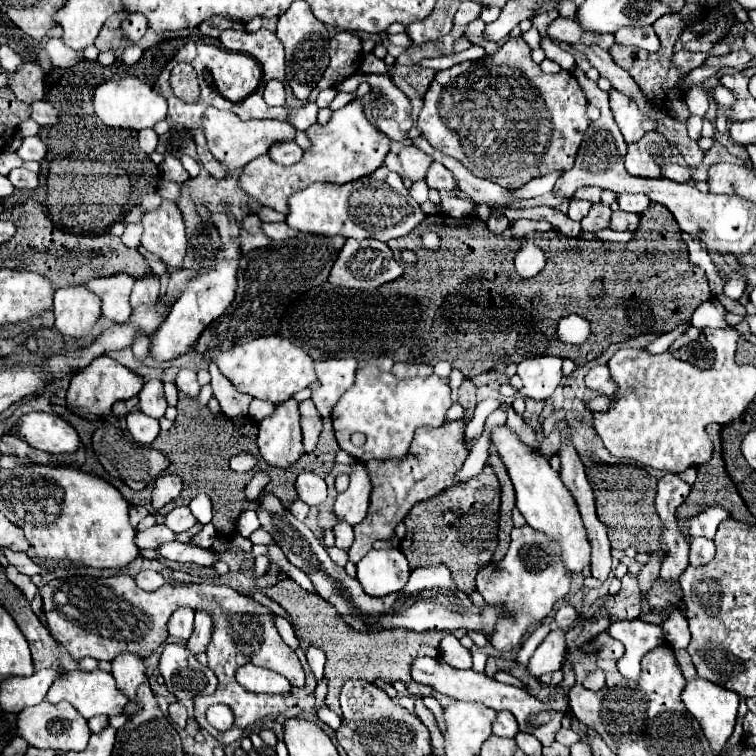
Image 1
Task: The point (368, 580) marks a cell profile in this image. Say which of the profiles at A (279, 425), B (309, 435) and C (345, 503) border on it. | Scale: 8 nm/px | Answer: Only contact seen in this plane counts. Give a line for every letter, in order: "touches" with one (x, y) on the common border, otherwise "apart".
A: apart
B: apart
C: apart

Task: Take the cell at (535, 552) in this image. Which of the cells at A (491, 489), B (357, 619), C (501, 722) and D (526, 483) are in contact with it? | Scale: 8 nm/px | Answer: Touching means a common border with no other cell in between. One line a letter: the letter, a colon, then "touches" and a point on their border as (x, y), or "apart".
A: touches (478, 571)
B: touches (497, 615)
C: apart
D: touches (553, 539)

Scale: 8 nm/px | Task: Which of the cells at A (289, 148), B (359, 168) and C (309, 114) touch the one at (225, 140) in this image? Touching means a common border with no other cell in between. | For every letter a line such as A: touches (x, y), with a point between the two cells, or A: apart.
A: touches (278, 142)
B: touches (252, 160)
C: touches (291, 125)

